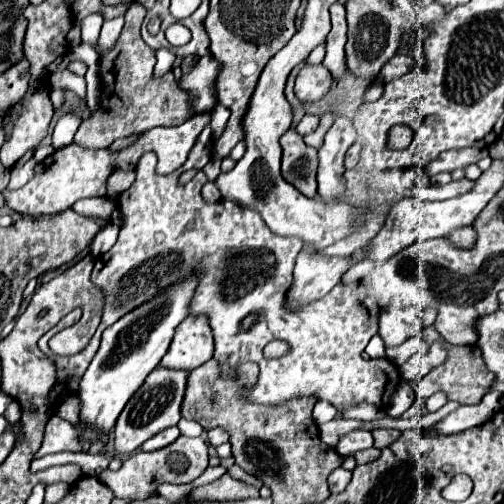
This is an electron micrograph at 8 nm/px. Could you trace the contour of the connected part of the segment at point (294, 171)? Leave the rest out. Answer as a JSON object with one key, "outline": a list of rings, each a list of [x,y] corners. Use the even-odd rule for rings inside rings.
{"outline":[[[289,129],[281,137],[281,173],[303,195],[317,195],[317,151],[303,143],[303,137]]]}

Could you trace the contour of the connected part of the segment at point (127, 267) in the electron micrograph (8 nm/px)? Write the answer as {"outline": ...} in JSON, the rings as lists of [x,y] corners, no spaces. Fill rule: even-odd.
{"outline":[[[205,127],[203,133],[197,137],[187,161],[177,171],[173,171],[169,175],[159,175],[155,171],[155,165],[157,165],[157,155],[155,153],[145,153],[139,159],[139,165],[135,167],[137,179],[135,179],[133,187],[127,189],[119,197],[119,209],[125,215],[125,225],[119,231],[117,243],[107,253],[97,257],[93,273],[91,273],[91,281],[97,287],[105,289],[105,293],[107,293],[103,317],[101,317],[101,323],[97,327],[93,339],[89,341],[89,345],[81,353],[75,353],[71,357],[53,355],[49,351],[47,341],[57,331],[77,323],[77,319],[81,317],[79,309],[67,313],[51,331],[47,331],[39,339],[41,351],[47,357],[51,357],[57,365],[57,379],[55,386],[49,393],[49,404],[55,407],[62,400],[62,393],[63,400],[69,396],[67,385],[69,385],[71,377],[85,373],[87,365],[91,363],[93,355],[97,353],[101,333],[109,325],[113,325],[115,319],[119,319],[127,311],[135,309],[137,305],[145,303],[147,299],[151,299],[151,295],[157,295],[157,291],[163,291],[167,287],[167,283],[175,283],[175,281],[183,279],[183,275],[189,275],[189,271],[197,263],[201,263],[203,277],[201,277],[197,293],[193,297],[191,315],[203,313],[203,315],[209,317],[213,337],[215,337],[215,355],[213,357],[221,363],[221,373],[223,375],[233,375],[235,377],[235,367],[245,363],[245,361],[255,361],[261,367],[261,375],[259,375],[257,385],[253,385],[247,393],[249,401],[261,403],[261,405],[269,405],[269,403],[279,405],[279,403],[285,403],[291,397],[315,395],[317,399],[329,401],[337,409],[359,403],[359,401],[373,403],[375,407],[383,407],[383,405],[387,407],[393,393],[395,393],[395,389],[397,389],[397,385],[399,385],[399,371],[387,359],[363,359],[361,357],[361,353],[365,351],[371,337],[377,335],[377,331],[379,331],[379,313],[371,315],[369,309],[365,307],[365,299],[369,297],[367,285],[363,281],[355,281],[355,283],[347,283],[347,285],[341,283],[341,285],[335,285],[325,297],[309,303],[309,307],[301,307],[301,311],[285,311],[285,291],[289,291],[289,283],[293,283],[293,263],[295,263],[295,257],[301,251],[303,243],[301,243],[301,239],[275,235],[265,225],[261,215],[257,215],[257,211],[253,211],[253,209],[241,207],[237,203],[227,203],[227,201],[207,203],[201,197],[201,189],[203,184],[207,182],[207,178],[201,169],[211,159],[211,147],[213,147],[211,127]],[[187,169],[195,169],[195,177],[189,183],[181,185],[179,175],[185,173]],[[273,339],[285,341],[289,345],[289,351],[279,359],[265,359],[263,357],[263,347]]]}

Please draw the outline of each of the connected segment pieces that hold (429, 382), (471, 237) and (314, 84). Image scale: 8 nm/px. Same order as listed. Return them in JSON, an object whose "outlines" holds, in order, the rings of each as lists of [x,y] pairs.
{"outlines":[[[[447,345],[447,361],[433,369],[429,375],[417,379],[417,395],[421,399],[431,397],[437,391],[443,391],[447,395],[449,401],[457,401],[461,405],[477,405],[481,403],[483,395],[491,389],[495,375],[485,367],[485,361],[481,357],[481,349],[477,345],[469,345],[469,347],[459,347],[459,345]]],[[[467,225],[467,227],[461,227],[459,231],[453,231],[449,237],[451,245],[455,249],[471,249],[475,245],[475,239],[477,239],[477,233],[473,229],[473,225]]],[[[305,65],[295,79],[295,97],[299,101],[319,101],[329,93],[331,73],[323,65]]]]}

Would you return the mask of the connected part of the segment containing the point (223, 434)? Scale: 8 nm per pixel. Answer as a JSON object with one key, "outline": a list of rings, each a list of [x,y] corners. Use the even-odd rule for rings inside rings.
{"outline":[[[219,427],[211,429],[207,433],[207,437],[208,437],[210,444],[215,447],[229,441],[229,433],[227,433],[227,431]]]}

